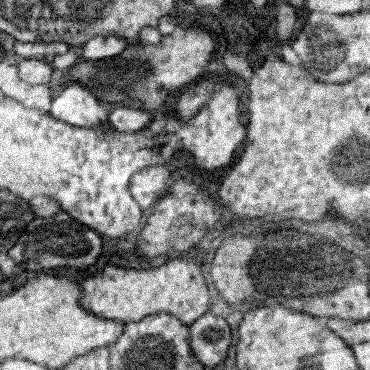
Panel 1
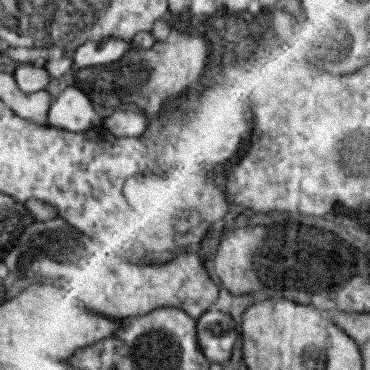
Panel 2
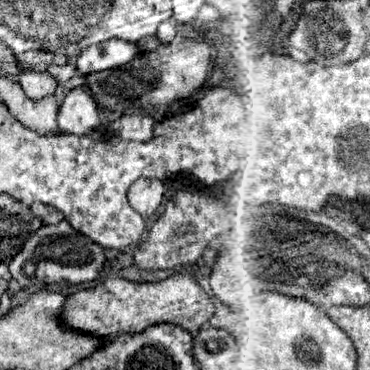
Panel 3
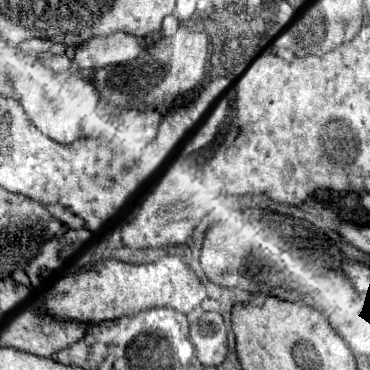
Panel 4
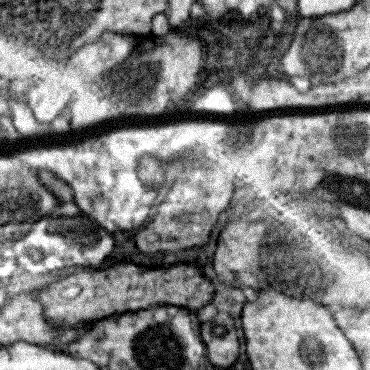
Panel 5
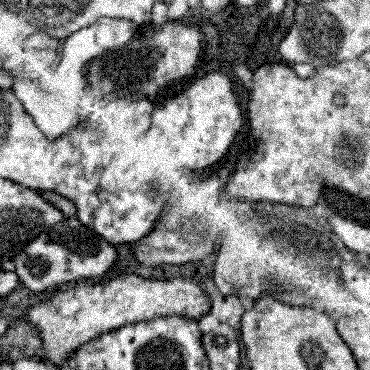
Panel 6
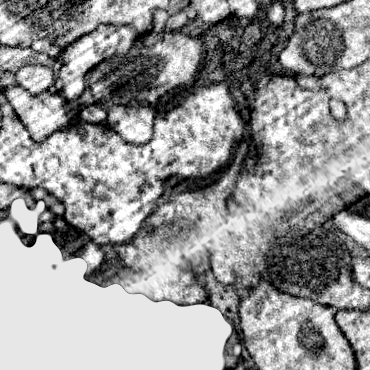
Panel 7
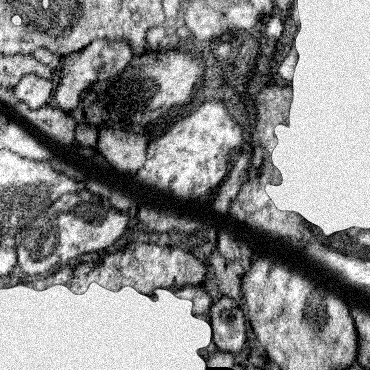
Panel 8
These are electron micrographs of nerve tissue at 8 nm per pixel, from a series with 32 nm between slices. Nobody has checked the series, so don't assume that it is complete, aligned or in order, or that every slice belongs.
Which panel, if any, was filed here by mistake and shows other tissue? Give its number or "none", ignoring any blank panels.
none

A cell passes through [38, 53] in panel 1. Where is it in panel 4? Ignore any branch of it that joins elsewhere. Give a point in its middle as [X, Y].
[34, 46]

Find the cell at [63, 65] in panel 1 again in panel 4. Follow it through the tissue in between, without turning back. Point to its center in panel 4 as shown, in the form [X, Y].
[61, 64]

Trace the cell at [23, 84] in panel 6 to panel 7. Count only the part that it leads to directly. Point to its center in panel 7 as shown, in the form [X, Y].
[43, 114]

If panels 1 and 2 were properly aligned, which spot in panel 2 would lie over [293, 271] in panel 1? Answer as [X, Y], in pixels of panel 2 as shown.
[298, 265]

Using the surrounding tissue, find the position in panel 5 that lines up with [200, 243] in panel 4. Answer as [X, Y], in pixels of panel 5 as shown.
[215, 245]

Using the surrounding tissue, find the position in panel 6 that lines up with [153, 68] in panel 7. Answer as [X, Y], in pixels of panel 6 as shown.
[153, 59]

